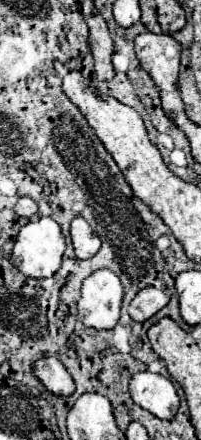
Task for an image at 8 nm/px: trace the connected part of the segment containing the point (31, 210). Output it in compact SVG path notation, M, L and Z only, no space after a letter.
M20 197L18 199L18 203L16 203L16 213L20 215L20 217L34 217L36 215L36 211L38 211L38 205L36 205L36 201L34 199L30 199L30 197Z

